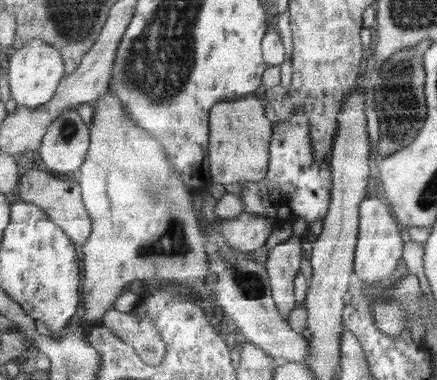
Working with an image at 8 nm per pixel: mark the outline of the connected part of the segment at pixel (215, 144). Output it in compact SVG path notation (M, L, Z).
M256 95L236 101L220 101L211 110L209 162L213 182L261 182L267 178L274 126L271 126L265 106Z

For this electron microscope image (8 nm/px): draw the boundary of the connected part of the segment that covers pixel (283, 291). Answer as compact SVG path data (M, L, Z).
M293 235L287 242L274 246L267 256L272 293L285 318L289 318L291 310L299 305L295 285L303 264L303 245L302 237Z

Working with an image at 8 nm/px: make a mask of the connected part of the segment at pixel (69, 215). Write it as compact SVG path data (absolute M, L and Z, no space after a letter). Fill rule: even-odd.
M29 170L21 178L21 188L19 190L21 190L19 192L21 201L37 204L44 208L49 218L59 224L75 244L83 246L88 242L88 238L92 235L93 221L84 203L81 185L76 178L60 180L53 177L51 171Z

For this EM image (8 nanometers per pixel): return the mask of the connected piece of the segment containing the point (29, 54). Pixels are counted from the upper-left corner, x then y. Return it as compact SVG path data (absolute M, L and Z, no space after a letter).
M41 38L30 40L10 56L6 67L10 96L17 105L28 108L41 107L47 104L58 91L61 81L65 78L66 70L64 57L59 48Z

